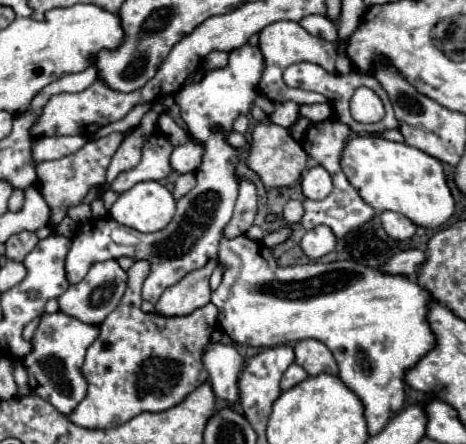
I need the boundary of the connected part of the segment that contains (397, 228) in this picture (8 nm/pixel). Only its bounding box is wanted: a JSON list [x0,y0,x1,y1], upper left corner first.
[381,212,417,240]

